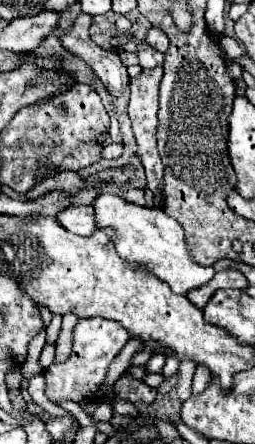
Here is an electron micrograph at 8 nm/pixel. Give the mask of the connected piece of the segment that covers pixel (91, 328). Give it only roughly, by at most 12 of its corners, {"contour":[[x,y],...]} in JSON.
{"contour":[[78,320],[72,354],[44,370],[48,400],[86,404],[104,390],[130,332]]}

